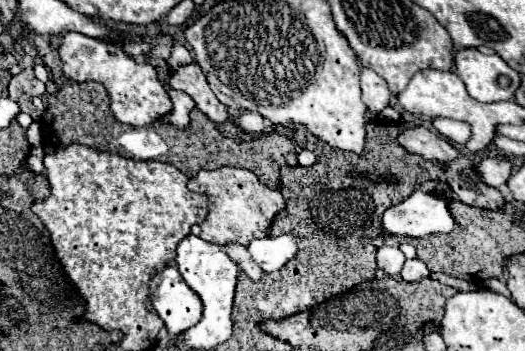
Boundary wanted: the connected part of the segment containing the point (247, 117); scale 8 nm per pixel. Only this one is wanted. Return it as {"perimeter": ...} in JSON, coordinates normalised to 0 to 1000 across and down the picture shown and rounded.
{"perimeter":[[[467,316],[455,333],[455,356],[470,379],[497,379],[505,368],[505,339],[490,316]]]}

